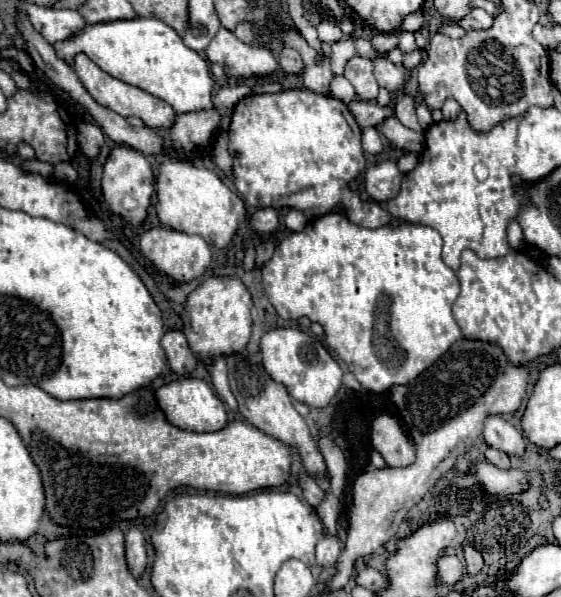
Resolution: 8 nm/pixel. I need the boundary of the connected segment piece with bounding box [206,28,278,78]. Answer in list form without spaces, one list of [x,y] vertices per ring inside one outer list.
[[[220,28],[220,32],[214,36],[206,50],[206,56],[212,64],[220,64],[228,76],[238,78],[270,74],[278,66],[270,48],[244,44],[226,28]]]

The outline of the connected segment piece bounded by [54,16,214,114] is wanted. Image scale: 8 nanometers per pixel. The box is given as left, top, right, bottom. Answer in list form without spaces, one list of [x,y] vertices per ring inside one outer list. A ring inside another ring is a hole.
[[[132,18],[132,20],[112,20],[100,24],[86,24],[80,32],[54,44],[56,56],[68,66],[74,66],[74,56],[84,52],[96,66],[106,74],[142,88],[156,98],[166,100],[178,114],[210,110],[212,104],[212,76],[208,62],[202,54],[184,46],[182,38],[158,18]]]

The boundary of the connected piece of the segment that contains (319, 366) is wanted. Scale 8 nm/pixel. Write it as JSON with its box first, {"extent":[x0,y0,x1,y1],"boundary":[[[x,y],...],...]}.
{"extent":[260,328,344,408],"boundary":[[[298,328],[268,330],[260,340],[260,352],[264,370],[272,376],[272,380],[284,384],[288,388],[288,394],[302,404],[308,404],[312,408],[324,408],[340,388],[344,372],[338,362],[328,354],[318,338],[308,336]]]}

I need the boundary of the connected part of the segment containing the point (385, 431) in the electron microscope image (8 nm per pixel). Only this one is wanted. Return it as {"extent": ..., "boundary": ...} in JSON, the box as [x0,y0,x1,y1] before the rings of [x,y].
{"extent":[372,414,416,468],"boundary":[[[382,414],[372,422],[372,446],[382,454],[390,468],[404,468],[416,460],[412,442],[406,438],[400,424],[388,414]]]}

